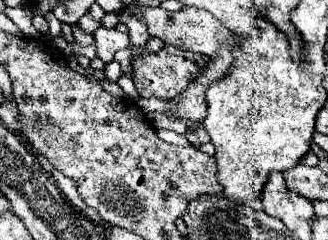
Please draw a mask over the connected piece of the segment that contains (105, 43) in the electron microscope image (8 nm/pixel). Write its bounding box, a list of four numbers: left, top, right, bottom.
[94,27,130,63]

